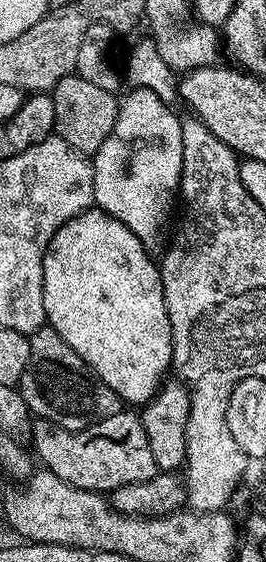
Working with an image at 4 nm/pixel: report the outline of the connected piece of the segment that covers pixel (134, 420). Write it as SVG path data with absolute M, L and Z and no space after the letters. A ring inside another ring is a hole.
M133 410L116 412L111 414L111 418L103 418L103 422L95 422L78 432L37 418L31 424L32 436L31 448L36 459L40 463L42 460L45 463L42 465L63 478L63 482L88 492L112 494L119 486L149 480L159 471L147 442L147 430L143 430L140 415Z

